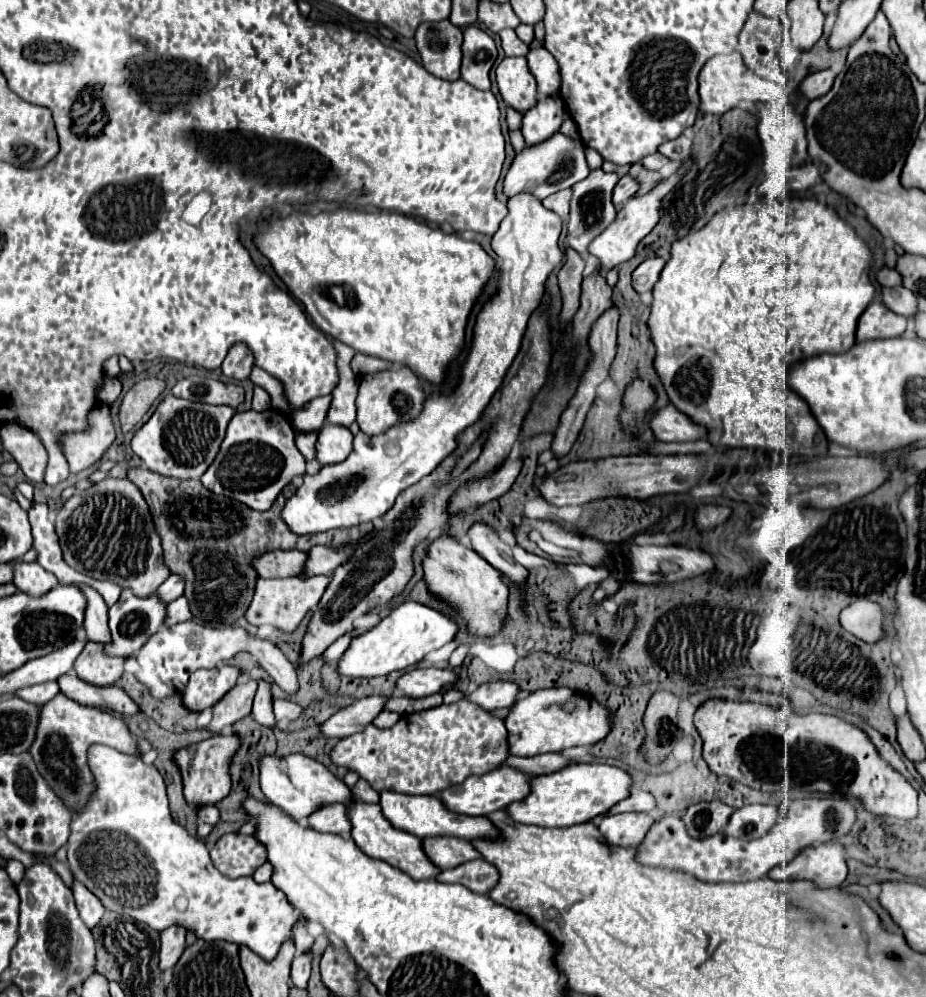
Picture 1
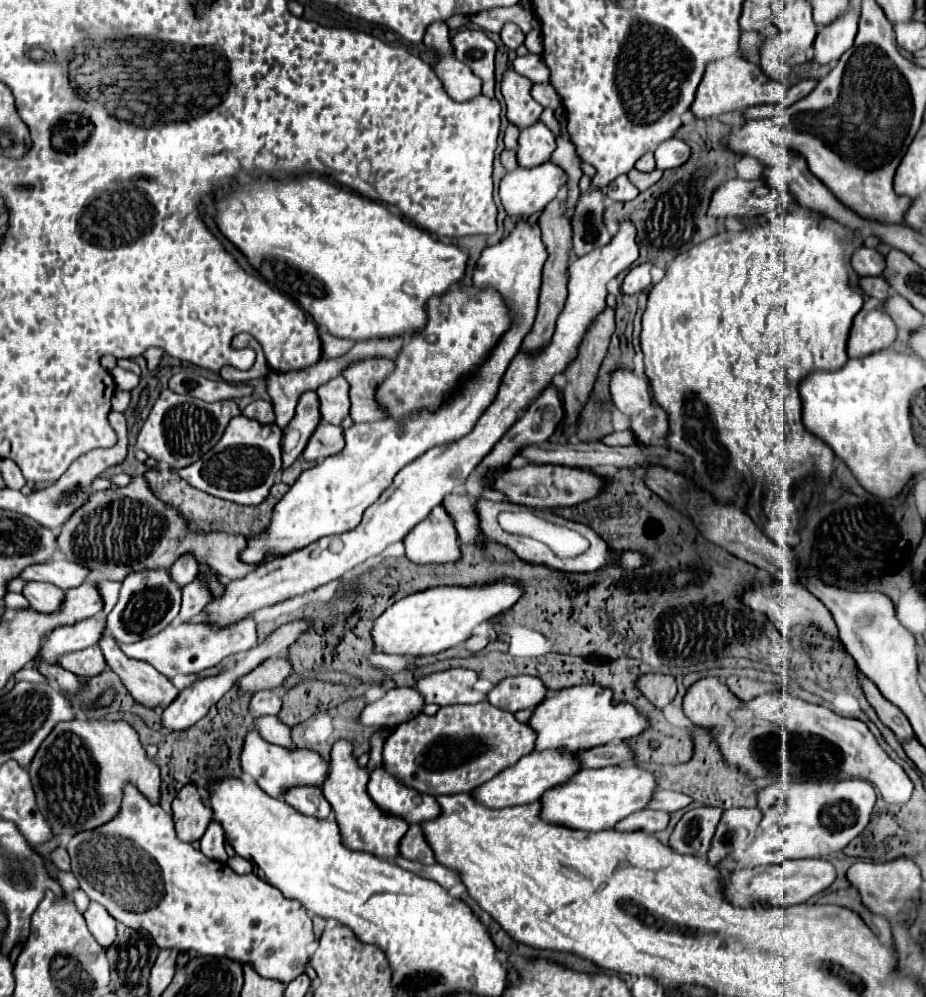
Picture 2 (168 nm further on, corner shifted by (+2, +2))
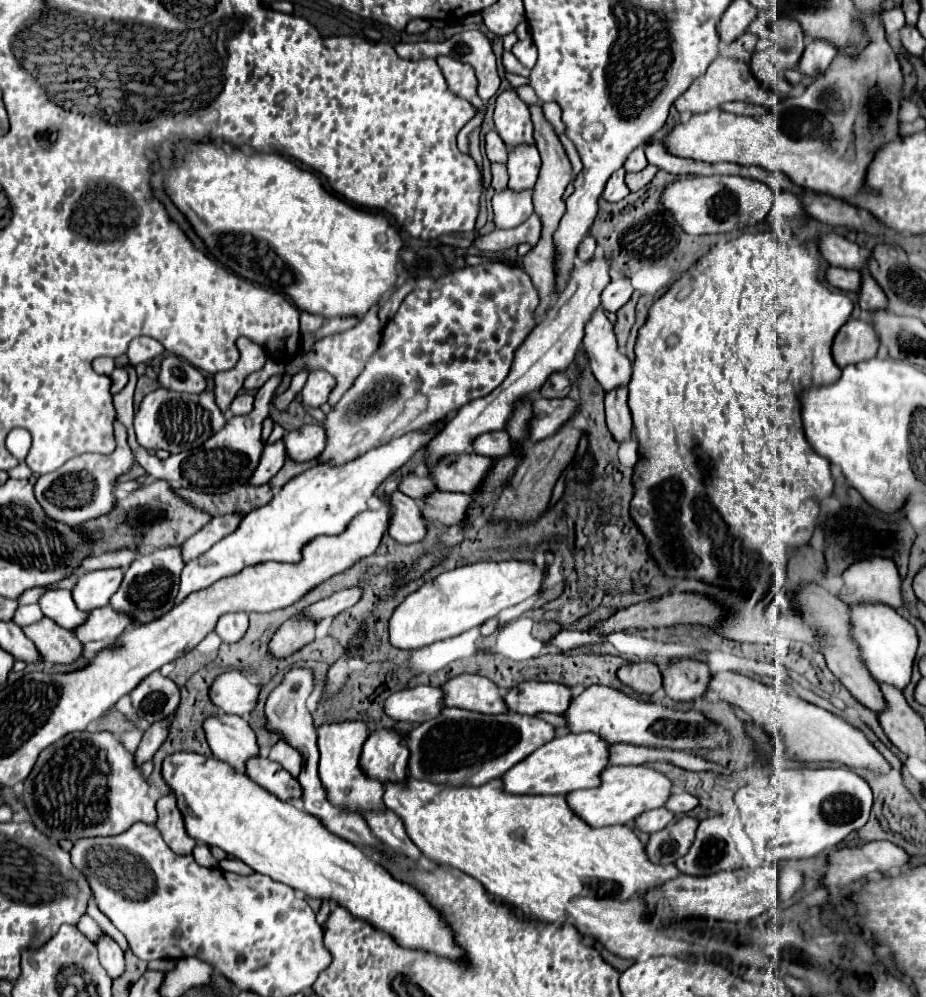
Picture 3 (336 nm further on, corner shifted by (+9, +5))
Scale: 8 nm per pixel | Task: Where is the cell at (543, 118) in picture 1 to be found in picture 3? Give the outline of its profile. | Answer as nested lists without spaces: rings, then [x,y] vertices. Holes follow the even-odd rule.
[[[519,146],[509,152],[509,162],[507,162],[507,172],[509,172],[509,190],[523,192],[531,190],[537,182],[541,158],[535,146]]]

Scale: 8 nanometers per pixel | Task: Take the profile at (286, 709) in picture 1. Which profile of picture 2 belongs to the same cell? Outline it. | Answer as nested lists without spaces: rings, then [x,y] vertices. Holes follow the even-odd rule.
[[[258,691],[254,699],[250,701],[250,713],[252,717],[260,715],[278,715],[282,709],[282,701],[274,697],[272,691]]]

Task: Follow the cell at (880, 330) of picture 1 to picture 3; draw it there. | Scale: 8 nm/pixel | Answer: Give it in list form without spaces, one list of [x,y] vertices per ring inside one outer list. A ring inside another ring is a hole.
[[[851,318],[841,326],[833,340],[833,360],[839,368],[845,368],[847,364],[859,364],[863,360],[875,358],[877,348],[879,340],[873,326]]]

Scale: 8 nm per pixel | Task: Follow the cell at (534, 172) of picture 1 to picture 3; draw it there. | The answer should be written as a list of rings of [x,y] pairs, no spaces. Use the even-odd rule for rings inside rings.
[[[503,190],[493,196],[493,222],[495,228],[515,228],[523,224],[533,214],[533,202],[531,202],[531,190],[527,192],[513,192]]]

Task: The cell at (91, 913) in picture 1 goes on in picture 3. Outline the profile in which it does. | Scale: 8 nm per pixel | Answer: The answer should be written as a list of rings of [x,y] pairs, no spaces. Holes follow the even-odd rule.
[[[103,936],[97,944],[97,950],[99,950],[101,966],[105,968],[107,976],[111,980],[117,980],[125,972],[125,956],[121,948],[117,946],[117,942],[111,936]]]

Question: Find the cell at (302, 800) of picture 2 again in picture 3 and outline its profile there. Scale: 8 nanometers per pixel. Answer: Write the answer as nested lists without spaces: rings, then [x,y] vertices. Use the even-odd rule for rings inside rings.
[[[253,756],[251,760],[247,760],[245,774],[267,792],[275,794],[279,800],[299,798],[303,794],[301,784],[293,776],[289,776],[289,772],[283,770],[281,764],[275,764],[265,756]]]

